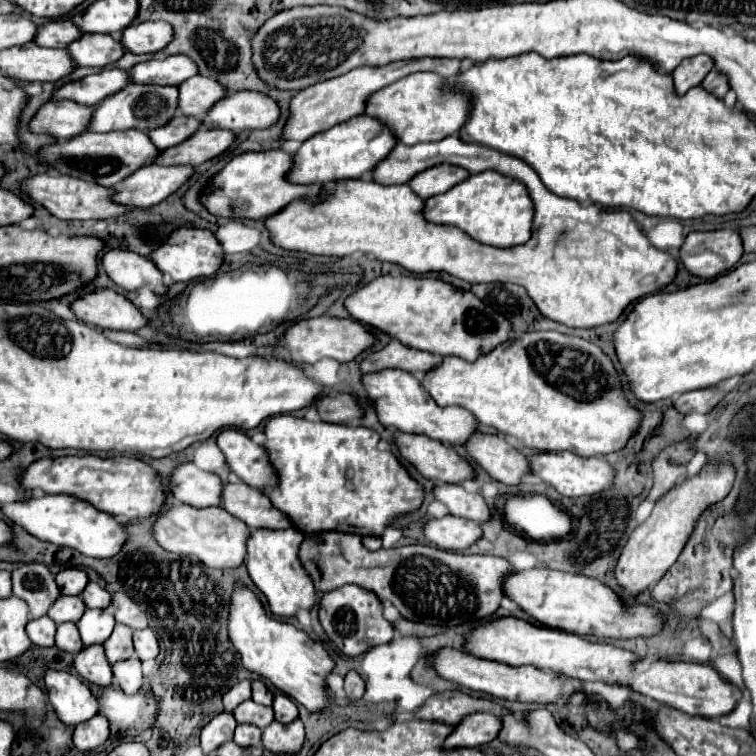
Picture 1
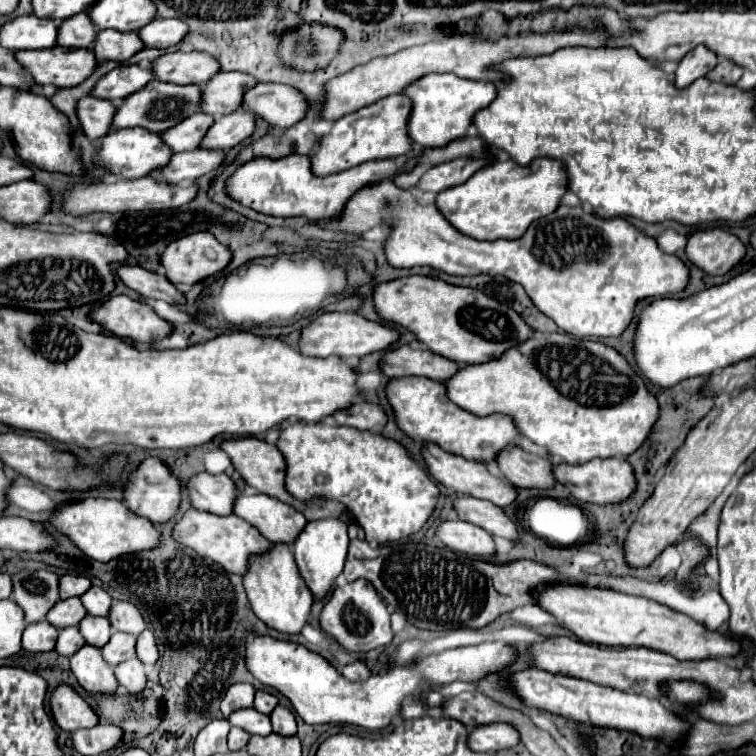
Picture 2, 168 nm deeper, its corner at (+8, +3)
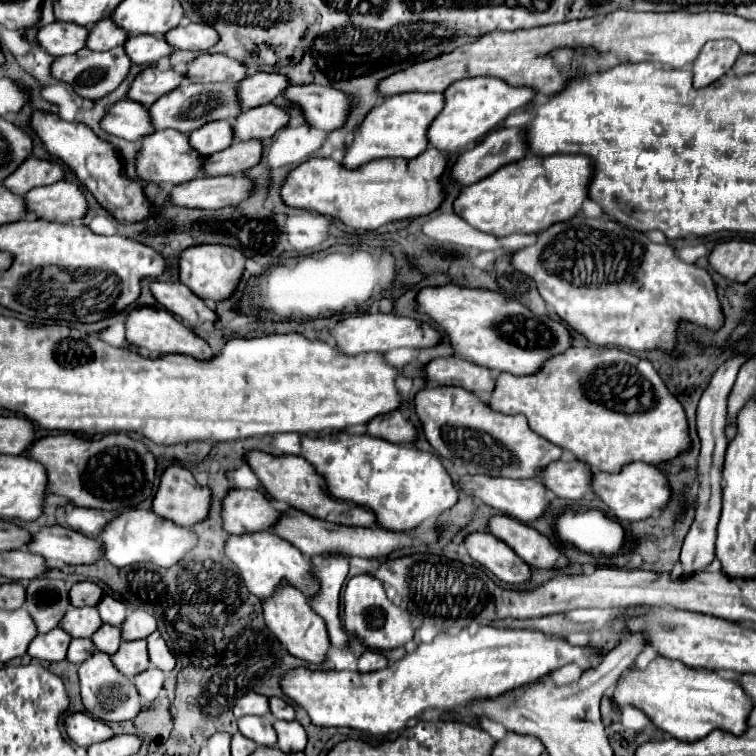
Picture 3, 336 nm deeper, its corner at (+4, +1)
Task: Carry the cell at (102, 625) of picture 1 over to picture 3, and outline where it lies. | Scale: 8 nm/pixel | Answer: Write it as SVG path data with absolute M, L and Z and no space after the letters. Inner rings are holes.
M102 624L98 628L98 632L94 632L92 642L96 644L98 650L106 652L106 654L114 654L120 646L120 628L118 626L110 626L110 624Z

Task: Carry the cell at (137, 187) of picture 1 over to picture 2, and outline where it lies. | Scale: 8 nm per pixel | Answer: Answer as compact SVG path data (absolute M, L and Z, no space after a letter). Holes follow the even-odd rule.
M194 150L174 154L166 168L152 172L154 180L162 180L168 184L190 184L200 176L216 170L226 158L222 150Z

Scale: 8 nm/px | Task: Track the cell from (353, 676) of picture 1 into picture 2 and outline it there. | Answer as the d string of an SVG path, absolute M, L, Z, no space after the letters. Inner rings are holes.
M364 660L350 662L350 664L346 664L346 666L342 668L342 676L348 678L348 680L352 680L352 682L362 682L362 680L370 678L370 674L372 674L372 672L370 672L370 668L366 666Z

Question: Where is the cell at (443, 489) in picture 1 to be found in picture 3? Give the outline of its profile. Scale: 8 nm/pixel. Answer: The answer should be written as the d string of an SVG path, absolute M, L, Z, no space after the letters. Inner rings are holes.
M490 516L488 530L530 566L552 568L560 556L560 550L546 536L510 516Z

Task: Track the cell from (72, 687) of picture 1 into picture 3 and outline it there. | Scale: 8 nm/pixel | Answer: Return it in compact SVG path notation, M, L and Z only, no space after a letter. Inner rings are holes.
M74 712L68 714L64 720L64 728L68 736L78 744L78 746L90 746L94 742L102 742L114 736L112 728L106 726L102 720L94 720L86 712Z

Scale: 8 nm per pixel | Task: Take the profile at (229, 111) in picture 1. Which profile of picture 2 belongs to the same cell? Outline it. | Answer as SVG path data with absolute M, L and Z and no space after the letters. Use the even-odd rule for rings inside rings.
M258 84L246 92L242 108L252 110L272 126L290 128L304 120L308 98L288 84Z

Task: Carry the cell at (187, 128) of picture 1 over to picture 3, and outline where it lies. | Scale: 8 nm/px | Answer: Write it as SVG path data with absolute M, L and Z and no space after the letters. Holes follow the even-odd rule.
M228 120L208 122L202 128L190 132L190 146L202 156L220 152L232 144L232 124Z

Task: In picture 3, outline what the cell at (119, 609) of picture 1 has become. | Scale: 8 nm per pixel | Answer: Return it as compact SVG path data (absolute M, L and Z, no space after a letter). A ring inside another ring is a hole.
M132 610L122 622L122 640L148 638L156 630L156 620L146 610Z

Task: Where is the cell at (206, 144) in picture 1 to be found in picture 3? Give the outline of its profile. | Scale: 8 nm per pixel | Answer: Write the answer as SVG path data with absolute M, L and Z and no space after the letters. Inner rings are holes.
M264 104L258 108L244 110L234 122L234 138L236 140L268 140L282 126L286 126L288 114L284 108L274 104Z

